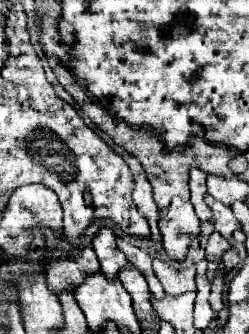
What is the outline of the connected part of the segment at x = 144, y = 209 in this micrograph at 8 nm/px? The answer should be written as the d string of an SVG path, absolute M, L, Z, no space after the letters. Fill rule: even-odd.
M108 139L108 145L110 145L120 157L124 157L124 161L130 165L130 171L132 171L132 175L134 175L132 199L134 199L138 211L140 211L140 213L148 219L148 223L150 223L150 229L152 229L152 235L150 235L150 237L152 237L154 241L160 241L160 231L158 231L158 207L156 207L156 203L154 203L154 199L152 199L152 187L150 187L150 183L148 183L148 179L146 179L146 175L144 175L144 169L142 169L142 165L140 165L140 161L138 161L134 155L126 153L122 147L118 147L112 139Z

